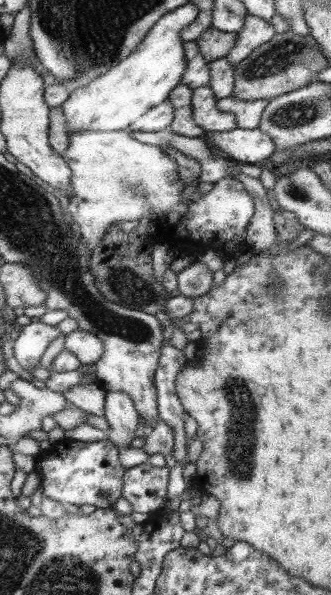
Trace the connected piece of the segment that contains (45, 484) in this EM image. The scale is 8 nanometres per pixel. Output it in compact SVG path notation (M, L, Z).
M108 439L101 442L62 441L52 444L49 450L42 450L37 456L34 471L42 484L42 496L56 500L64 506L92 504L96 508L111 509L122 496L123 475L126 468L118 458L119 449Z

